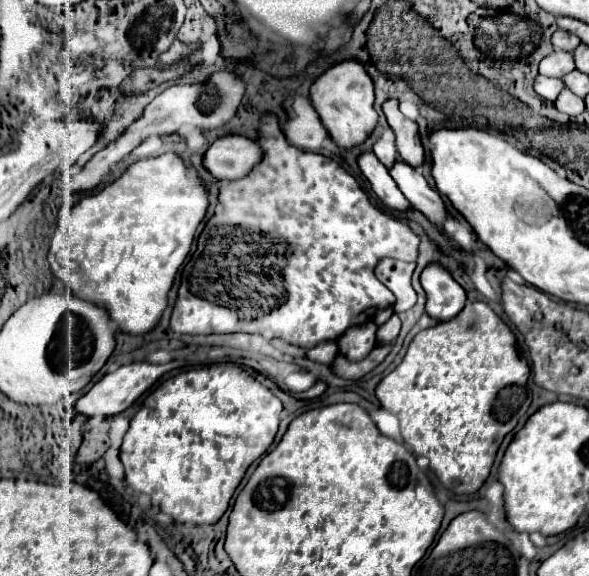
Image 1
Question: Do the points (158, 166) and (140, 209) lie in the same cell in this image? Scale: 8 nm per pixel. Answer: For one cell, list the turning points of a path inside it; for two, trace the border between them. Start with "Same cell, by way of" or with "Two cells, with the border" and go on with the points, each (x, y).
Same cell, by way of (162, 189)

